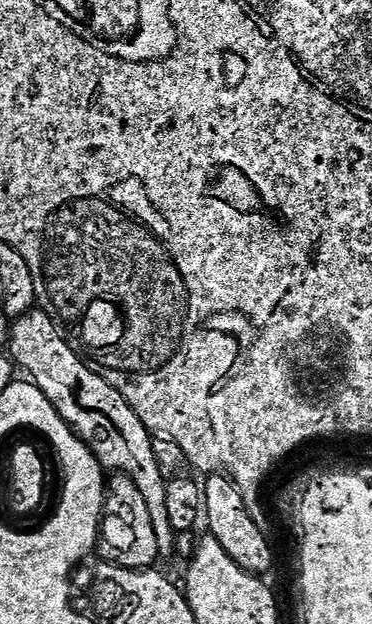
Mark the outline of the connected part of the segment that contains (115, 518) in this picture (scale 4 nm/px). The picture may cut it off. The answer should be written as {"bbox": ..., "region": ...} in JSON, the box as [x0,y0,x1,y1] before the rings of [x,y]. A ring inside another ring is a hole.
{"bbox":[96,473,159,570],"region":[[[115,473],[109,479],[96,554],[97,557],[107,558],[105,561],[119,570],[148,570],[159,561],[156,531],[152,528],[152,516],[148,516],[148,504],[144,504],[140,488],[132,484],[127,474]]]}

